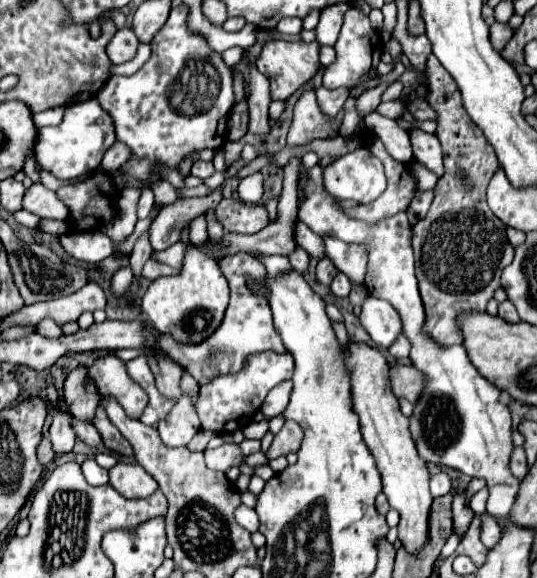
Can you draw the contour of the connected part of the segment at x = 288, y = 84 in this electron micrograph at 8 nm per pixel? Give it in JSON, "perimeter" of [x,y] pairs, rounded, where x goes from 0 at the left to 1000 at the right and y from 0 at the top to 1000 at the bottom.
{"perimeter":[[[497,73],[490,76],[490,87],[479,100],[479,118],[486,118],[486,128],[501,131],[501,152],[505,152],[505,173],[534,173],[549,156],[575,145],[587,128],[594,125],[594,76],[590,73]]]}

